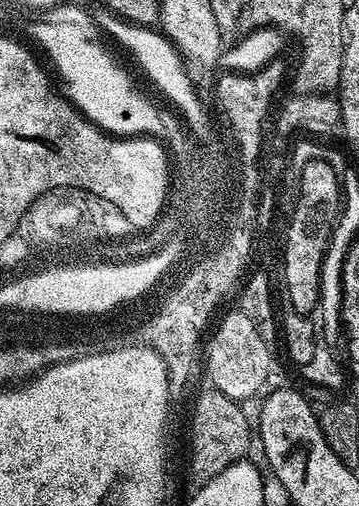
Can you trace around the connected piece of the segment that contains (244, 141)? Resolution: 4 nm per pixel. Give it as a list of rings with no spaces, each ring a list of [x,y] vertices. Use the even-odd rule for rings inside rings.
[[[282,58],[274,59],[257,72],[223,71],[218,85],[214,88],[214,96],[218,99],[227,122],[230,123],[231,134],[229,135],[238,144],[241,152],[246,152],[246,156],[250,156],[250,160],[254,160],[254,152],[260,156],[264,152],[262,127],[266,124],[270,103],[273,102],[274,95],[277,94],[278,87],[281,86],[282,79],[286,76],[286,64],[283,60]]]

